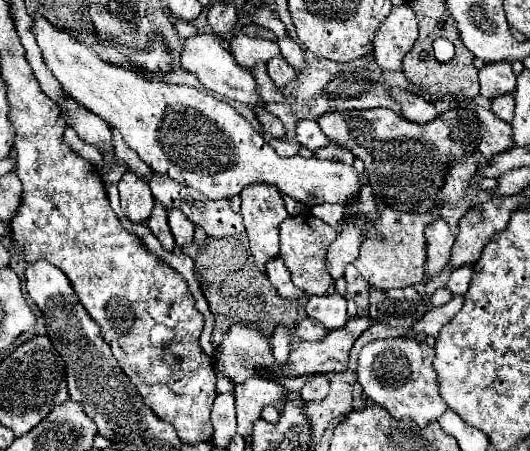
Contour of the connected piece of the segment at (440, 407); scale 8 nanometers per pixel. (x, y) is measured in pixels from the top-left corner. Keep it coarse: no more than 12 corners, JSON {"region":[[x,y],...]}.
{"region":[[373,341],[359,353],[365,395],[419,427],[439,419],[427,343]]}

